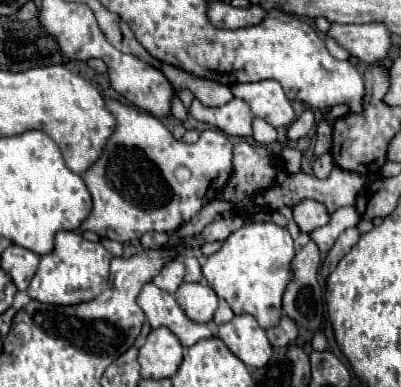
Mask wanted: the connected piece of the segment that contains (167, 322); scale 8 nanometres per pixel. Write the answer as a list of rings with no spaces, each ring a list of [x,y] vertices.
[[[148,282],[140,296],[138,296],[138,304],[146,314],[146,320],[150,322],[152,328],[160,328],[166,326],[170,328],[178,340],[182,342],[182,346],[192,346],[202,338],[212,338],[216,336],[214,330],[210,330],[208,324],[200,324],[200,322],[192,322],[184,310],[178,306],[176,298],[164,290],[160,290],[158,286],[154,286],[152,282]]]

